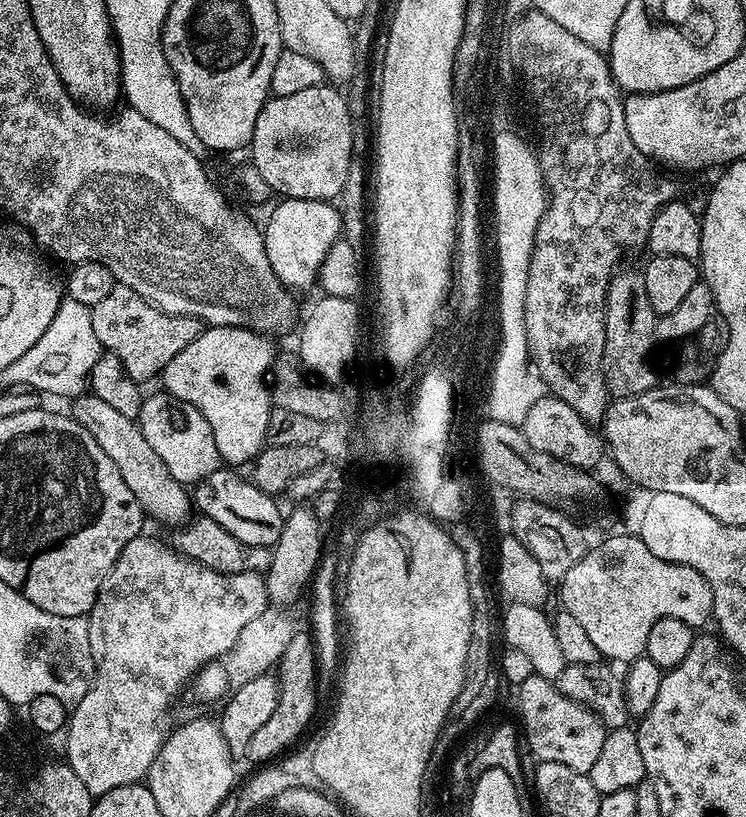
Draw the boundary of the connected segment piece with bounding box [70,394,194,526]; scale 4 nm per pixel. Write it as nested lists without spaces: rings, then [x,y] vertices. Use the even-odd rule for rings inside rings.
[[[91,394],[77,396],[71,401],[72,409],[70,415],[77,420],[86,431],[110,454],[110,462],[118,466],[126,486],[130,486],[130,492],[134,498],[140,500],[140,505],[144,507],[145,513],[156,520],[161,520],[164,524],[180,526],[193,515],[194,500],[189,489],[180,484],[166,470],[166,462],[154,454],[154,449],[150,447],[150,442],[142,434],[139,423],[135,419],[126,417],[121,411],[114,410],[109,403]]]

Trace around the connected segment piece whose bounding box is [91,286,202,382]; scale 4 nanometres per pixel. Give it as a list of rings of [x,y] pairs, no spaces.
[[[114,286],[102,302],[92,309],[94,334],[105,353],[118,356],[126,374],[134,381],[145,382],[161,375],[174,354],[186,350],[202,331],[201,321],[193,316],[172,316],[138,295],[132,288]]]

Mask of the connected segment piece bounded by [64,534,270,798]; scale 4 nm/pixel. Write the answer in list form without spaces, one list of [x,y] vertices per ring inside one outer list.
[[[147,534],[135,536],[122,550],[118,562],[114,562],[110,574],[106,574],[92,611],[86,617],[88,629],[90,630],[90,650],[94,654],[96,673],[92,679],[90,690],[86,690],[86,698],[82,698],[82,702],[78,702],[71,709],[66,725],[68,741],[64,744],[64,752],[68,755],[65,756],[66,762],[74,770],[74,774],[78,774],[78,778],[82,778],[82,782],[86,785],[86,790],[90,790],[90,794],[94,798],[106,794],[118,786],[130,786],[131,784],[141,783],[147,777],[148,771],[152,768],[154,758],[158,758],[165,740],[168,739],[170,731],[168,711],[171,710],[172,703],[176,700],[176,695],[184,687],[184,691],[189,687],[190,681],[200,669],[232,649],[235,642],[238,641],[238,634],[241,633],[246,622],[262,614],[264,608],[269,607],[270,604],[268,585],[261,573],[243,572],[242,574],[228,574],[227,572],[216,572],[213,568],[207,568],[197,564],[194,560],[189,560],[186,556],[181,556],[175,548],[169,546],[165,541],[164,544],[160,540],[151,540]]]

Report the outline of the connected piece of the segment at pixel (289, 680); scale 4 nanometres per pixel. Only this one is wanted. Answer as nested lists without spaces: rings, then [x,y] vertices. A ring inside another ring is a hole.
[[[296,630],[290,638],[289,645],[281,654],[278,663],[278,679],[280,681],[278,706],[274,706],[274,714],[270,714],[268,721],[254,733],[254,738],[250,738],[250,746],[246,753],[247,759],[252,759],[256,766],[267,765],[281,754],[287,753],[296,744],[295,740],[303,734],[304,727],[311,722],[312,715],[316,712],[318,691],[315,652],[312,649],[312,638],[307,631]]]

